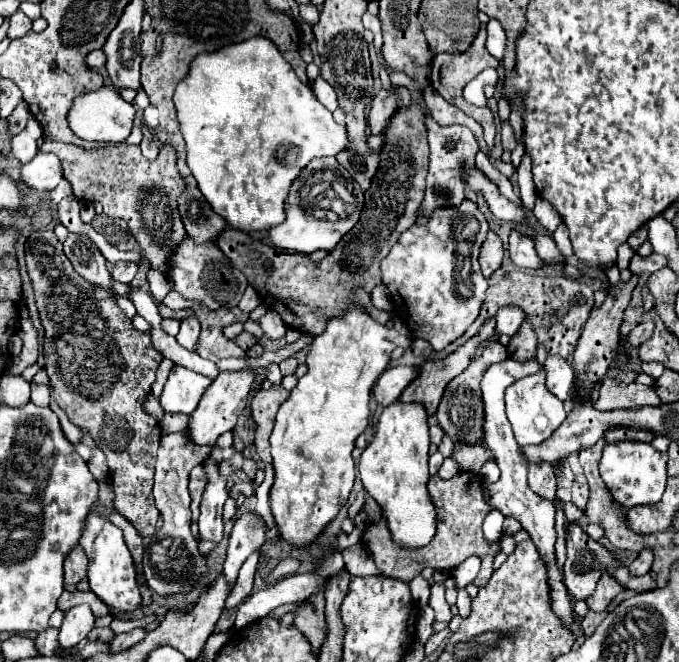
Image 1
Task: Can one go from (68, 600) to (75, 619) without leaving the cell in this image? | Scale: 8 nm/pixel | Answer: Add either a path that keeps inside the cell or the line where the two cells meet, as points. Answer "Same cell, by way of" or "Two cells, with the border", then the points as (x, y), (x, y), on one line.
Two cells, with the border (65, 613), (67, 611), (70, 611), (72, 608), (75, 608), (76, 606), (87, 604), (93, 610), (95, 617)

